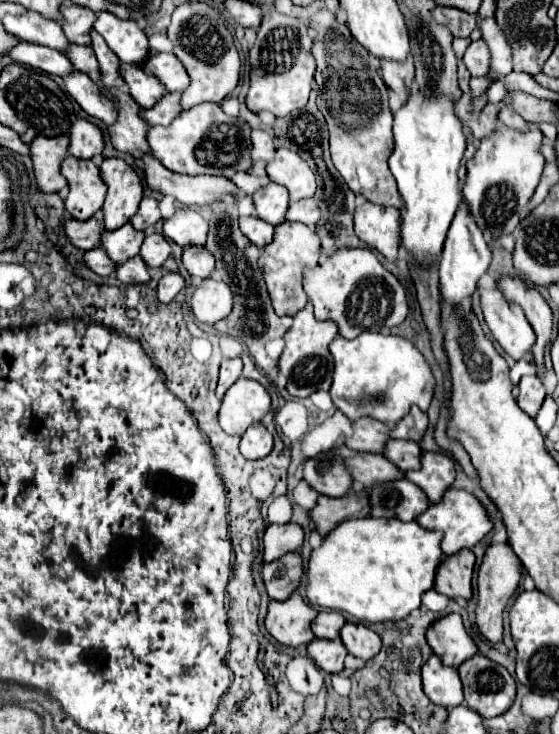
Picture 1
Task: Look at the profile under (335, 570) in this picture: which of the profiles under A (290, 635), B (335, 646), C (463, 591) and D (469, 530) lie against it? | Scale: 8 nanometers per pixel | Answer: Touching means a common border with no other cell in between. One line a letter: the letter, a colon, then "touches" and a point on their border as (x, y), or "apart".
A: touches (312, 605)
B: apart
C: touches (435, 571)
D: touches (432, 529)

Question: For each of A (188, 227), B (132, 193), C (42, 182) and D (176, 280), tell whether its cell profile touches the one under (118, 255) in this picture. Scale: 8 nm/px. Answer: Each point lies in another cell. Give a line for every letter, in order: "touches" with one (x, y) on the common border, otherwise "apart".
A: apart
B: touches (117, 228)
C: apart
D: apart

